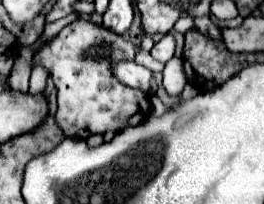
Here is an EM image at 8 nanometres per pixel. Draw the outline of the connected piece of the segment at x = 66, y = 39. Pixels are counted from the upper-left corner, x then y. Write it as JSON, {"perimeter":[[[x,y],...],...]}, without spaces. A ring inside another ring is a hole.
{"perimeter":[[[78,19],[72,25],[66,25],[56,39],[46,41],[34,53],[32,67],[44,67],[60,91],[56,121],[66,137],[88,139],[94,133],[118,133],[126,129],[132,123],[132,119],[136,121],[136,117],[140,117],[142,123],[148,117],[148,93],[122,85],[112,73],[114,63],[134,61],[134,55],[136,47],[128,37],[104,29],[102,25],[96,25],[86,19]],[[96,45],[100,45],[100,55],[92,55],[90,59],[90,47]]]}

